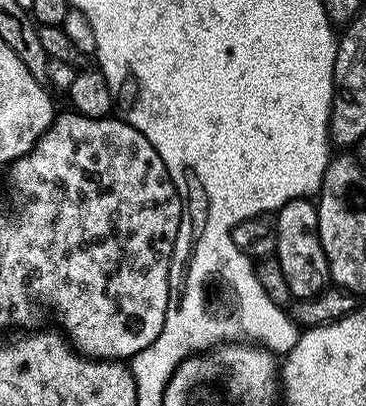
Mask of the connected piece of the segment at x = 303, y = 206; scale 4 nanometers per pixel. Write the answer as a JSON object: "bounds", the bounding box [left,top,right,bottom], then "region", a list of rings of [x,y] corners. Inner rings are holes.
{"bounds":[275,199,330,300],"region":[[[296,199],[276,212],[277,250],[275,258],[283,277],[287,277],[287,289],[294,300],[310,299],[330,286],[329,266],[323,253],[321,238],[317,232],[317,208],[309,199]]]}

